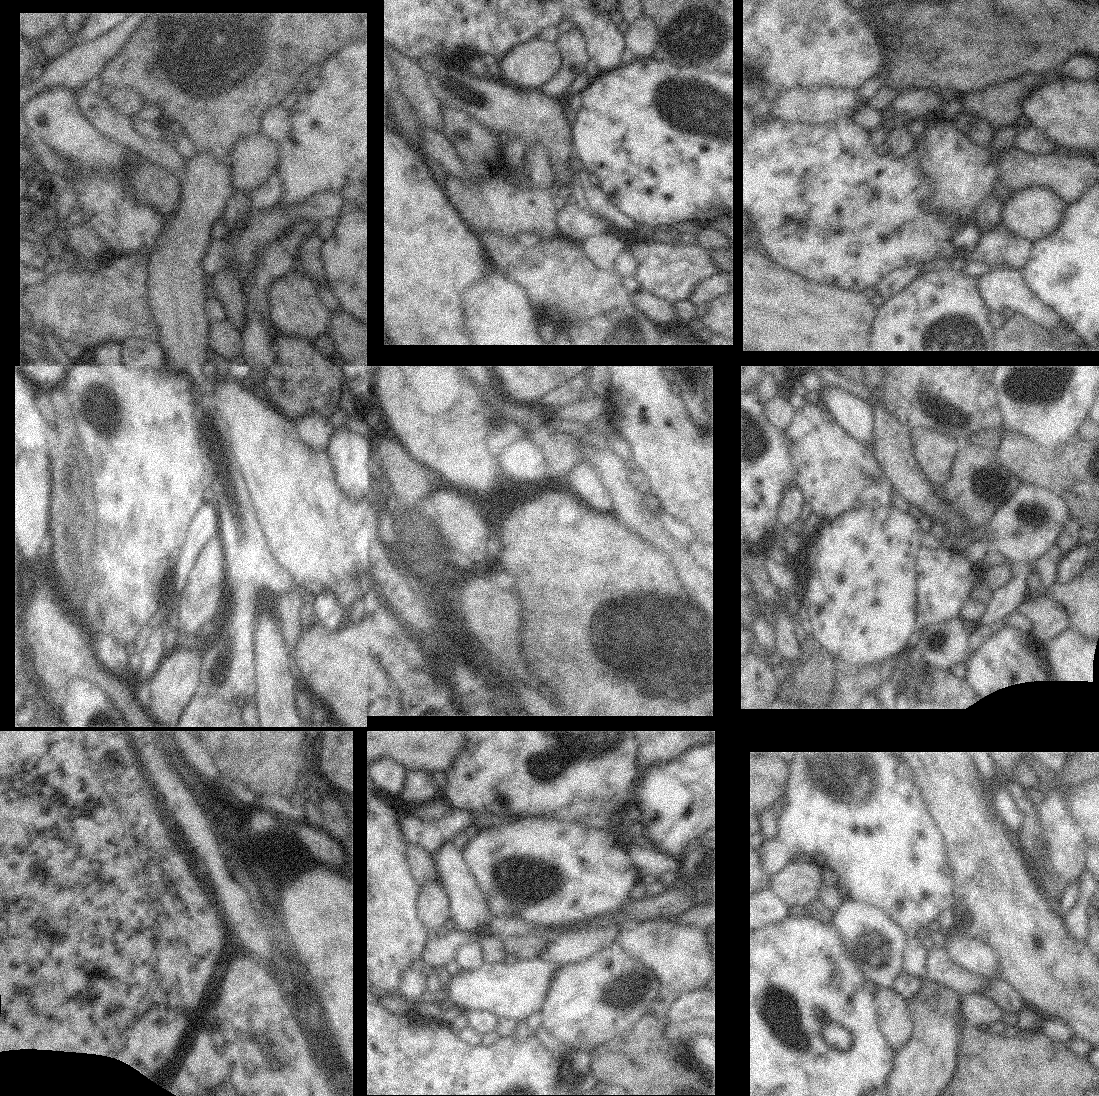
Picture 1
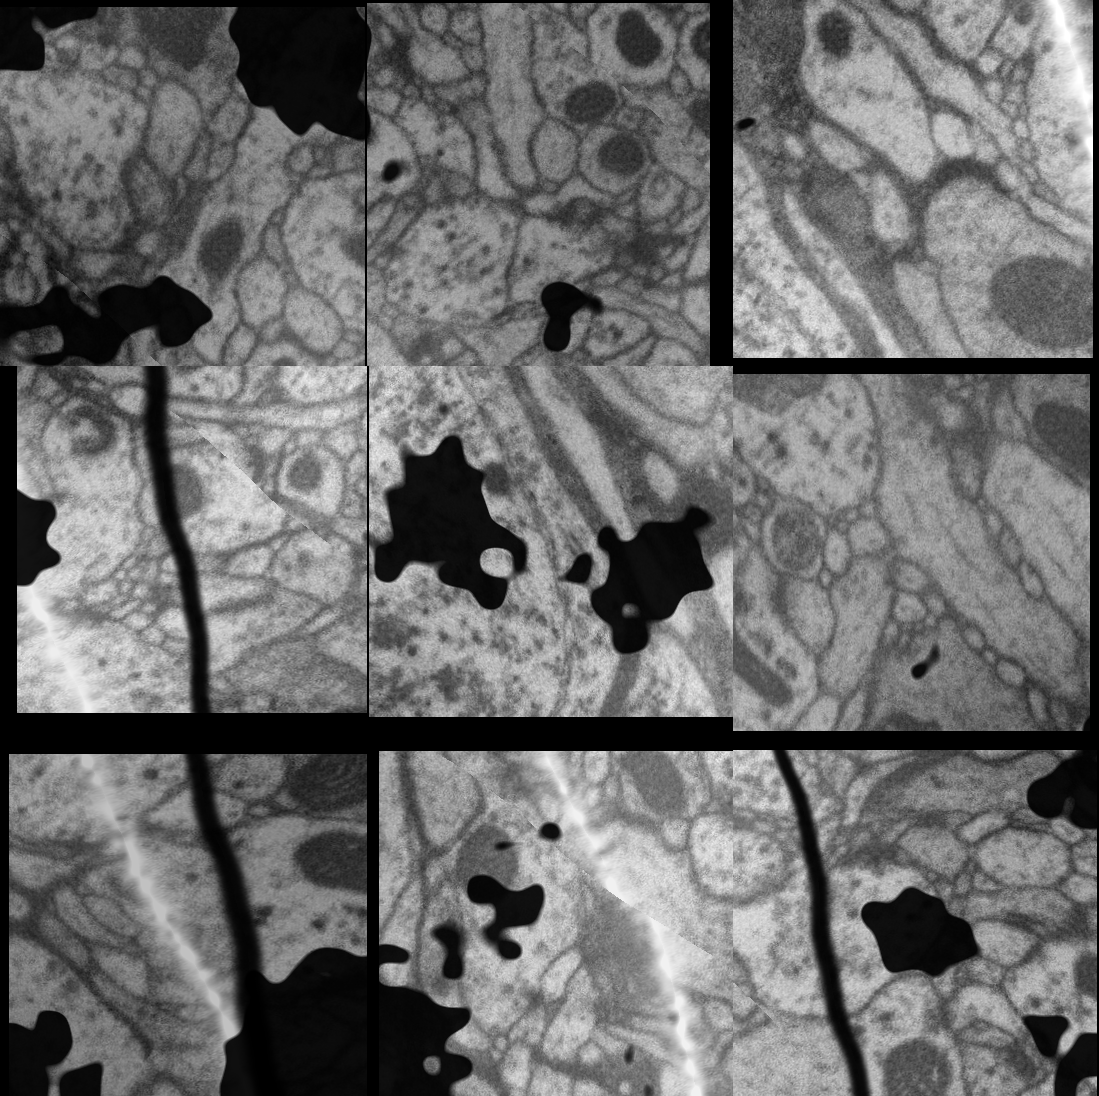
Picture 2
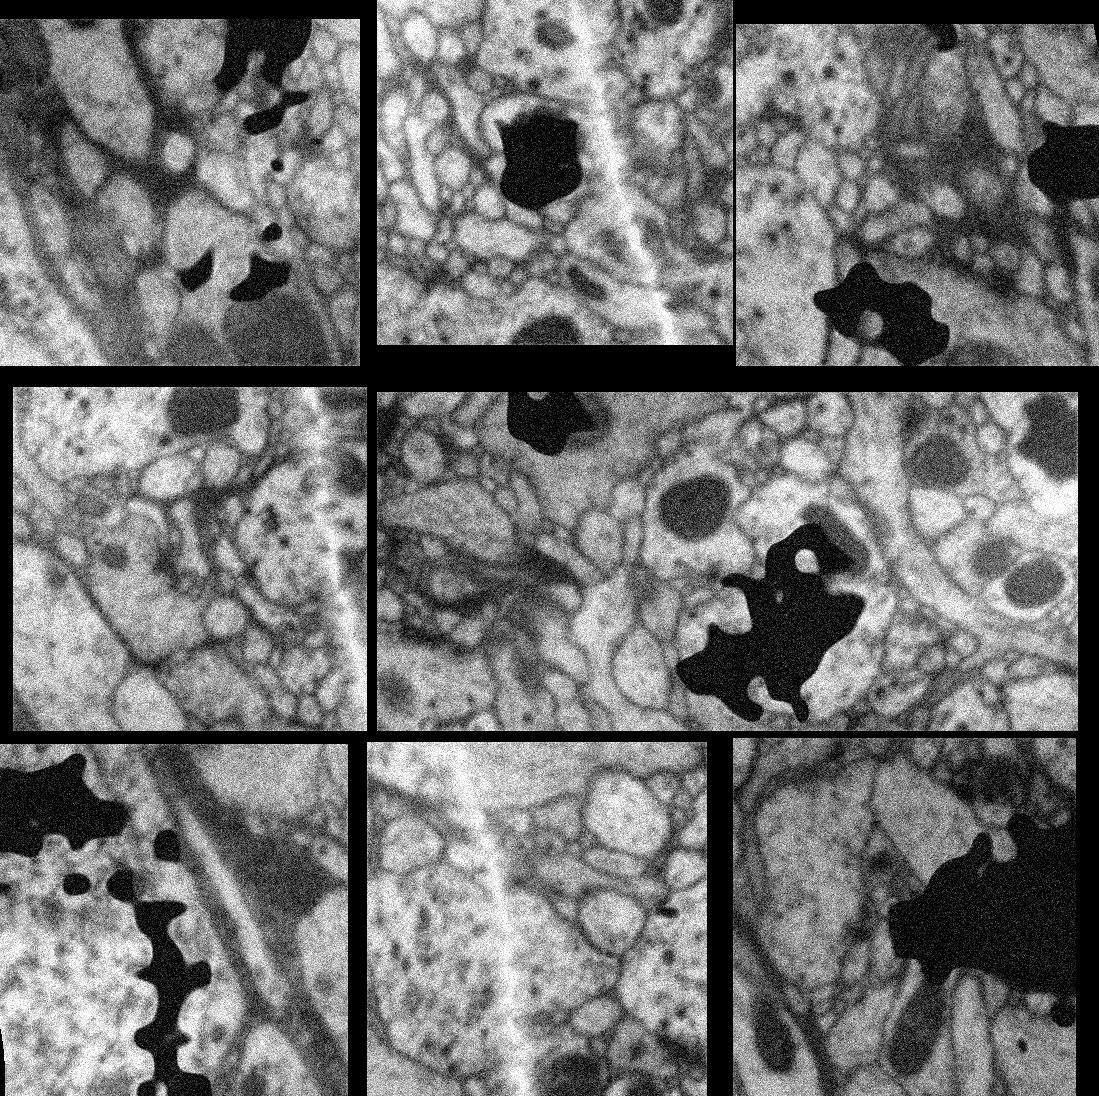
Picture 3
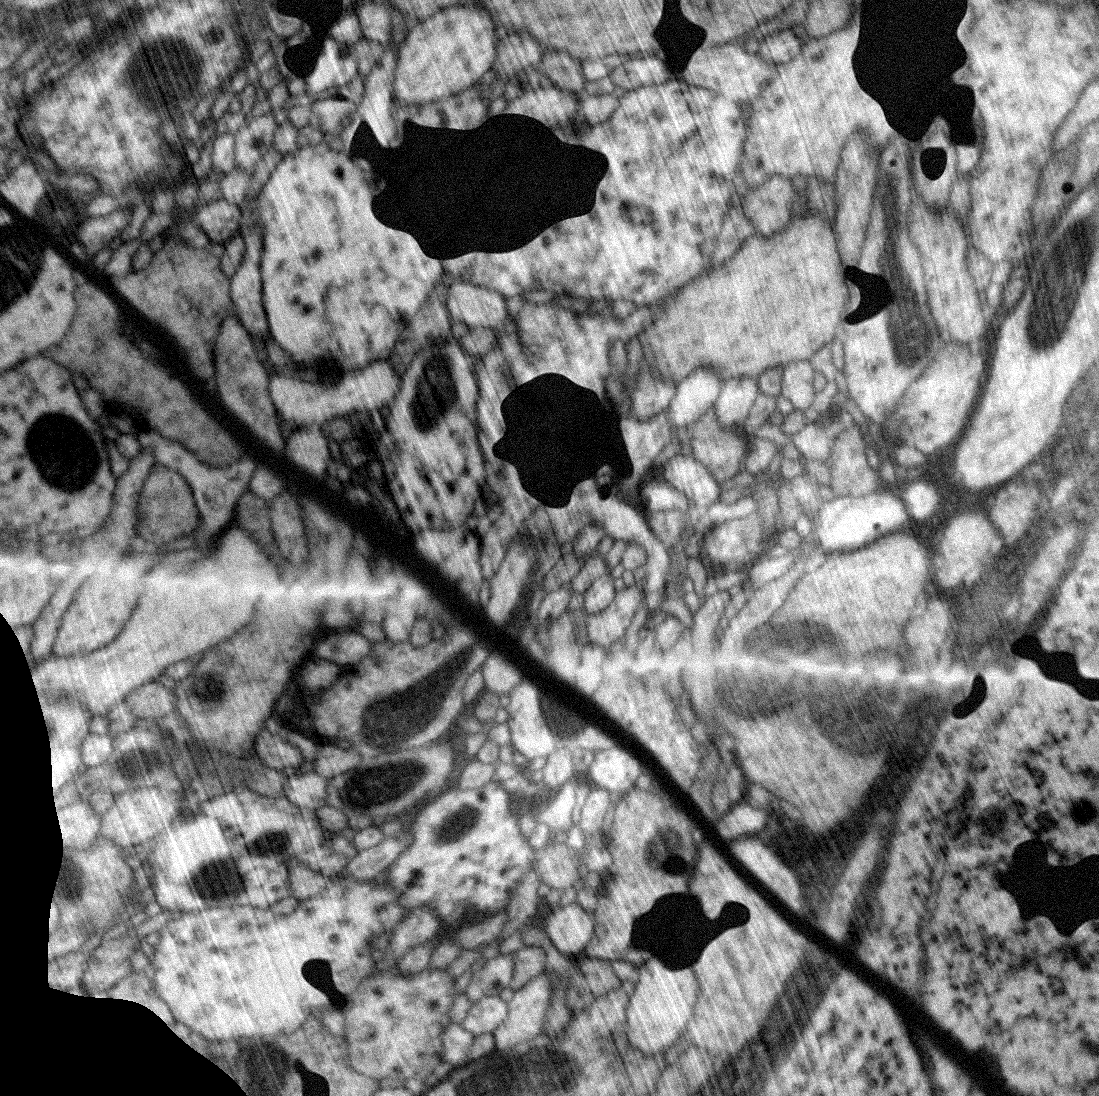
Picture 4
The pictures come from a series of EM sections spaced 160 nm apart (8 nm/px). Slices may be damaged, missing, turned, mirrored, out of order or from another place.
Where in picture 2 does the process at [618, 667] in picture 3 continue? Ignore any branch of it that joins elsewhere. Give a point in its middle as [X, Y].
[261, 287]

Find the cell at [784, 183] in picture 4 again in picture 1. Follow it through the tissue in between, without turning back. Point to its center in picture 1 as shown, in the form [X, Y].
[330, 611]

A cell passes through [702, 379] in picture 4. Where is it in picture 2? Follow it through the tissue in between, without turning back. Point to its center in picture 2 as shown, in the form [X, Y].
[133, 400]

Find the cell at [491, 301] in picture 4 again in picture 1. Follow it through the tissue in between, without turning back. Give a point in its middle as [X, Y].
[1003, 289]

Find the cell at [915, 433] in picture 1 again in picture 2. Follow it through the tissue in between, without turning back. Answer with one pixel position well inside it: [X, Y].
[555, 152]

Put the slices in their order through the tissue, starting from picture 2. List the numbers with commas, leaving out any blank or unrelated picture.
2, 1, 3, 4

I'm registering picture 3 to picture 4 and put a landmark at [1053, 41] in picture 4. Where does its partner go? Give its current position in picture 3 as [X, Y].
[783, 803]

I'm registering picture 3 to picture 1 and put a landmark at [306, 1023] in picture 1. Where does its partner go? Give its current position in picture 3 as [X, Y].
[327, 1078]

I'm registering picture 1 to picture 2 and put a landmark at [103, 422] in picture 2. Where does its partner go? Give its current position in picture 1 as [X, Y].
[372, 805]

